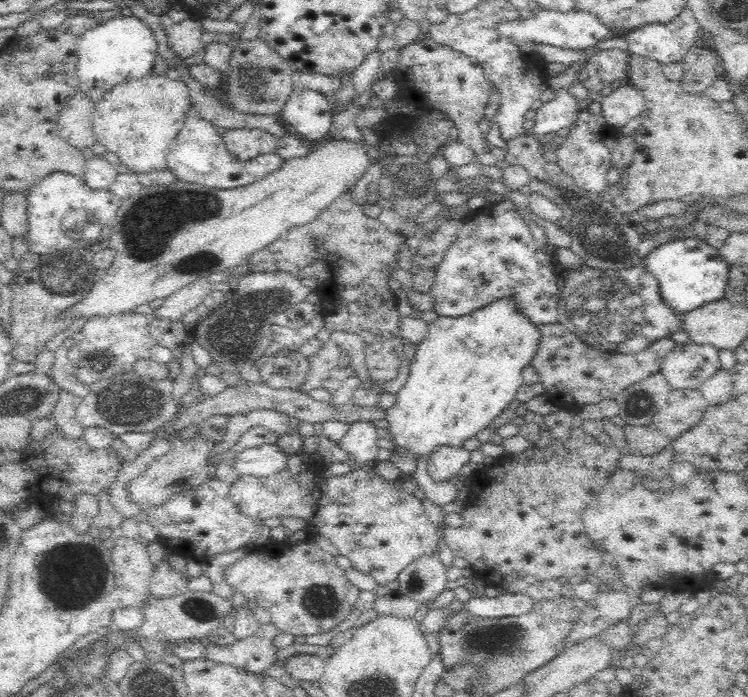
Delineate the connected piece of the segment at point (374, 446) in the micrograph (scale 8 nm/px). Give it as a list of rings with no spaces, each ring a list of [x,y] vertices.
[[[370,421],[353,422],[346,434],[338,438],[337,445],[360,462],[374,462],[380,449],[377,429]]]

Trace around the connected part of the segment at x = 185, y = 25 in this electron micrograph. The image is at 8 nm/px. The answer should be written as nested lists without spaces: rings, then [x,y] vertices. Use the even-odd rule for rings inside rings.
[[[192,19],[183,20],[167,29],[167,44],[183,60],[196,55],[204,48],[202,35],[199,22]]]

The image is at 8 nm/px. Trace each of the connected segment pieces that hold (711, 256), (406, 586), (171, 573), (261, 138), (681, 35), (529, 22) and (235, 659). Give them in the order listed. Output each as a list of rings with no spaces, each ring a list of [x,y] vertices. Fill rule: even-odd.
[[[698,237],[674,239],[661,244],[641,260],[642,267],[658,282],[662,300],[679,314],[720,300],[728,282],[728,261],[708,241]]]
[[[438,554],[420,556],[397,576],[400,586],[396,594],[427,604],[446,589],[446,574]]]
[[[166,557],[150,578],[150,592],[154,598],[173,598],[189,591],[189,579],[168,563]]]
[[[232,129],[221,135],[222,141],[238,161],[249,161],[261,154],[274,153],[277,136],[260,129]]]
[[[686,6],[682,12],[667,23],[652,23],[631,30],[625,37],[630,55],[651,59],[664,66],[669,63],[681,62],[686,54],[696,44],[697,33],[702,30],[696,22],[690,7]]]
[[[542,7],[532,8],[531,16],[524,14],[518,21],[500,22],[496,29],[501,36],[511,36],[519,46],[527,41],[532,41],[532,43],[572,51],[590,50],[598,42],[611,36],[610,29],[604,26],[596,15],[580,9],[562,13],[552,9],[542,9]]]
[[[274,623],[261,624],[252,635],[228,645],[206,645],[202,659],[214,664],[236,666],[252,674],[264,674],[271,665],[278,664],[273,640],[280,633]]]

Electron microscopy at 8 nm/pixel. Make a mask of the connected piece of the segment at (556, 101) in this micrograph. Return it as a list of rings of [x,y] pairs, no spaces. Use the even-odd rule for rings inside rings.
[[[556,86],[554,90],[554,99],[548,103],[544,103],[544,105],[537,110],[536,116],[534,116],[533,120],[536,122],[534,124],[533,130],[530,132],[535,136],[544,136],[544,134],[550,134],[550,132],[556,132],[561,128],[572,128],[574,124],[577,122],[578,116],[581,112],[579,107],[577,106],[578,100],[574,98],[565,87]]]

